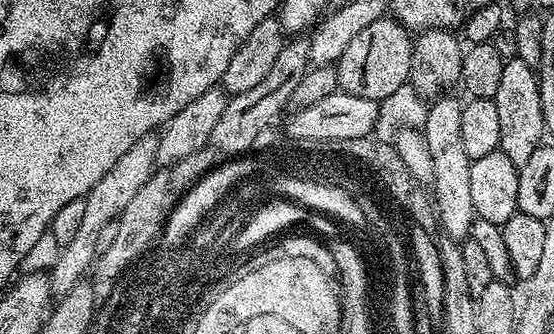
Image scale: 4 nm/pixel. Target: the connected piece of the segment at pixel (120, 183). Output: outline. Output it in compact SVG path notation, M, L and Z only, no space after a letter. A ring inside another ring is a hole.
M149 135L138 139L134 147L130 147L130 151L126 151L126 155L122 155L122 159L118 159L118 163L114 163L114 167L110 167L110 171L106 171L106 175L102 175L98 183L94 183L94 187L84 198L86 211L82 211L82 224L78 227L77 234L74 235L74 239L70 239L70 243L66 243L61 248L57 262L50 270L53 294L63 295L70 291L84 280L86 274L93 268L98 257L96 251L98 234L105 229L106 223L120 216L120 212L124 210L126 203L130 203L130 199L134 199L134 194L142 187L142 183L152 178L157 168L156 156L159 146L159 136Z

